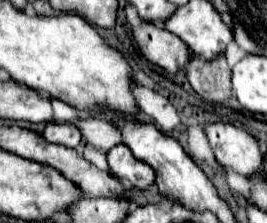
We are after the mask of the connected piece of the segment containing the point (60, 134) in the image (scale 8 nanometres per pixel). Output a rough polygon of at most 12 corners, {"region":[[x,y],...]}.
{"region":[[47,123],[49,143],[77,147],[81,133],[73,123]]}

